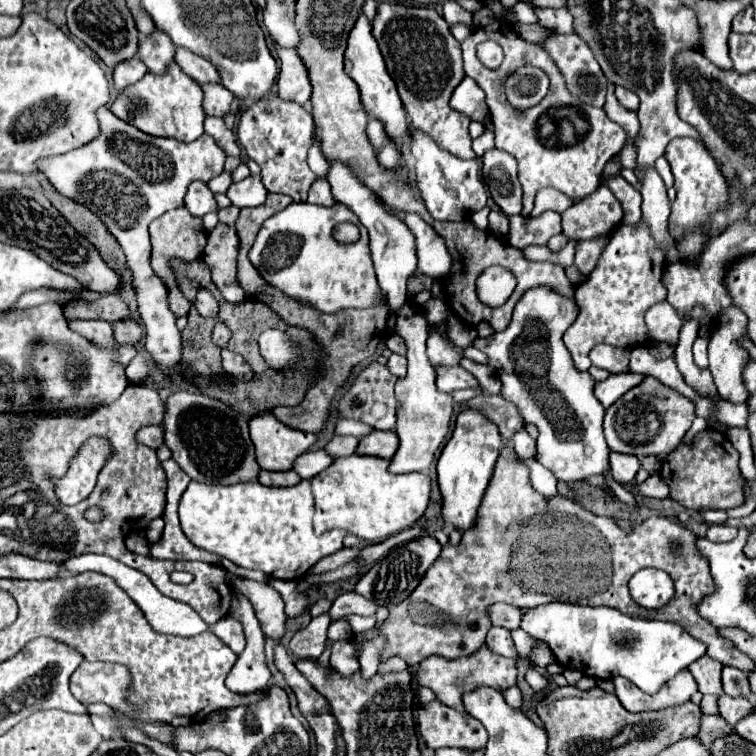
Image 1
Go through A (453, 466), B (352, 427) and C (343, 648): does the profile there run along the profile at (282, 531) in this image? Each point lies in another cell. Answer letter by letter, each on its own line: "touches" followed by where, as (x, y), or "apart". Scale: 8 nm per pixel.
A: apart
B: apart
C: apart

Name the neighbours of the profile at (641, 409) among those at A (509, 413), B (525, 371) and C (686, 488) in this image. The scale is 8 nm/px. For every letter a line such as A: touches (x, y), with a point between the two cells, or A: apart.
A: apart
B: touches (603, 431)
C: touches (674, 448)

